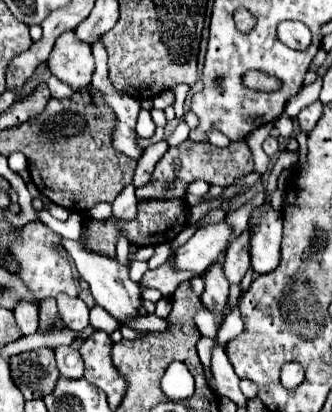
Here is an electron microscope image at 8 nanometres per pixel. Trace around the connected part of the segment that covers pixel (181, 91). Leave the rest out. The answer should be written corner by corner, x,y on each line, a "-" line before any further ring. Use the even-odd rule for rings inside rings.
180,84
176,86
173,90
175,93
175,102
173,105
175,110
175,116
176,118
181,118
185,113
184,104
190,87
187,84

